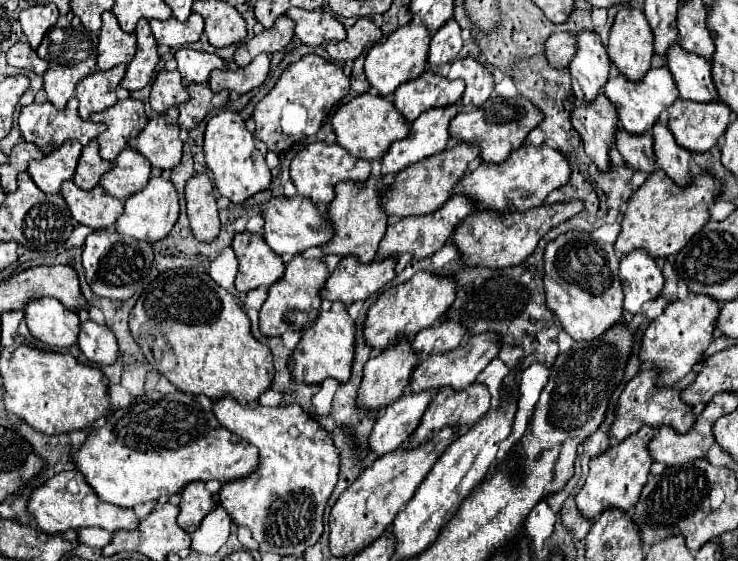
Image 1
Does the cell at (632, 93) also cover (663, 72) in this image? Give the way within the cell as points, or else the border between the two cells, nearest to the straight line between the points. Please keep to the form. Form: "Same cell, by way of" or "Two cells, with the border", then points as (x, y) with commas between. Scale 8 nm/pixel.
Same cell, by way of (633, 94), (658, 95)

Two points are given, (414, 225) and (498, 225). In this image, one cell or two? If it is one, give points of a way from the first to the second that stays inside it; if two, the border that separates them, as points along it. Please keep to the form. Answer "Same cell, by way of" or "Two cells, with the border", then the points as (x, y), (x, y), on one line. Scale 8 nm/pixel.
Two cells, with the border (449, 241), (451, 235), (454, 233), (455, 227), (458, 227), (459, 223), (462, 223), (462, 220), (467, 215), (470, 215), (474, 212)

